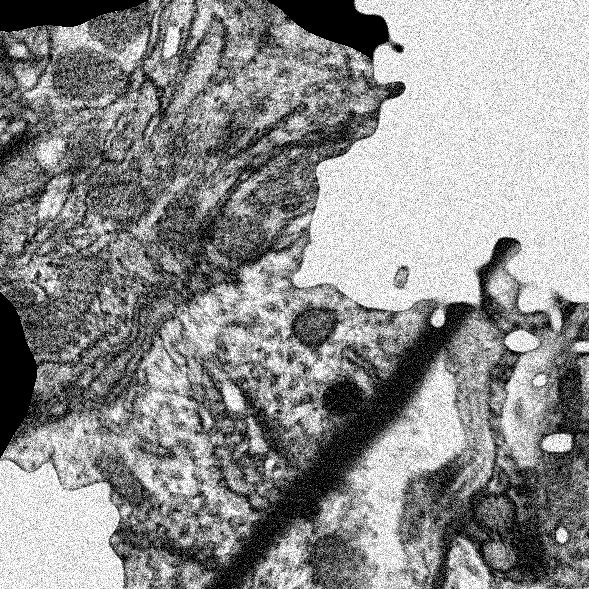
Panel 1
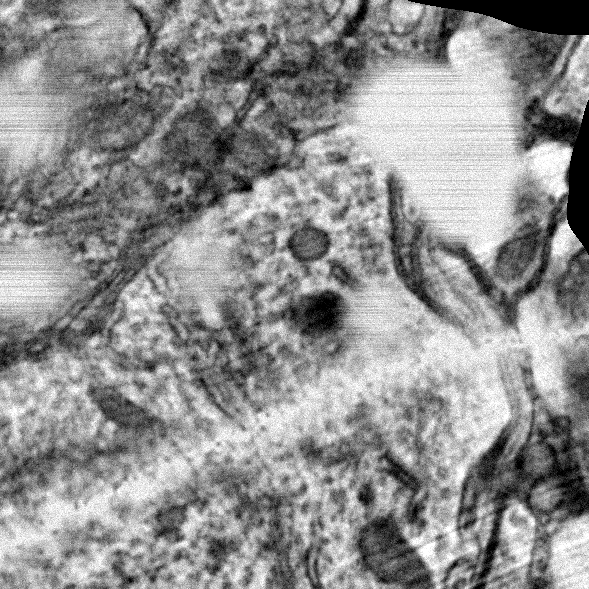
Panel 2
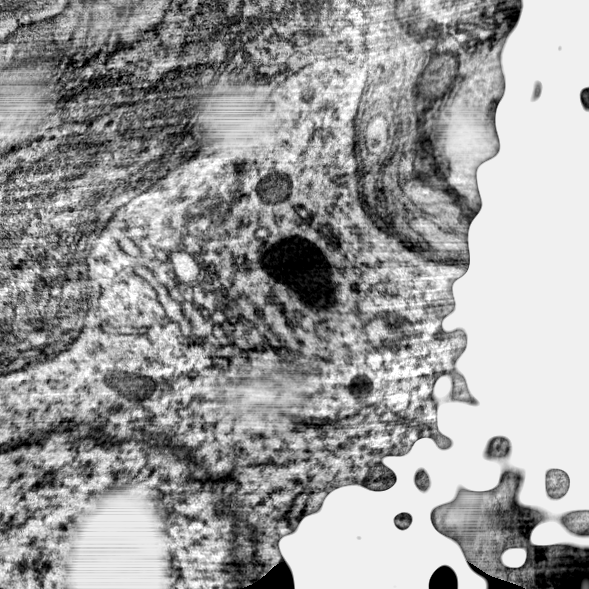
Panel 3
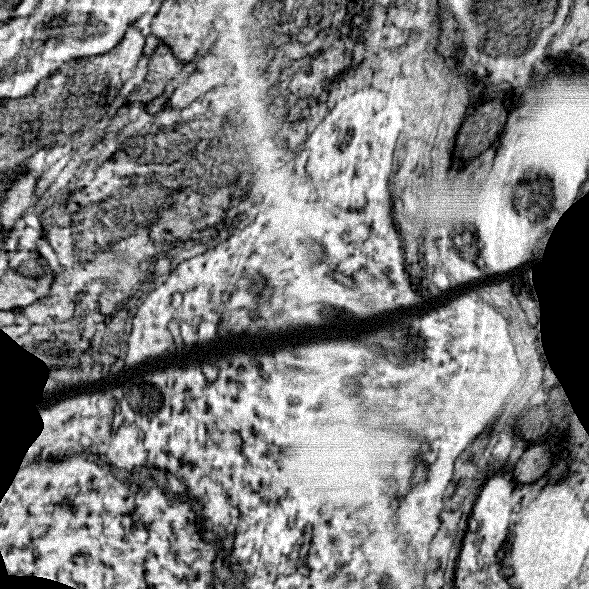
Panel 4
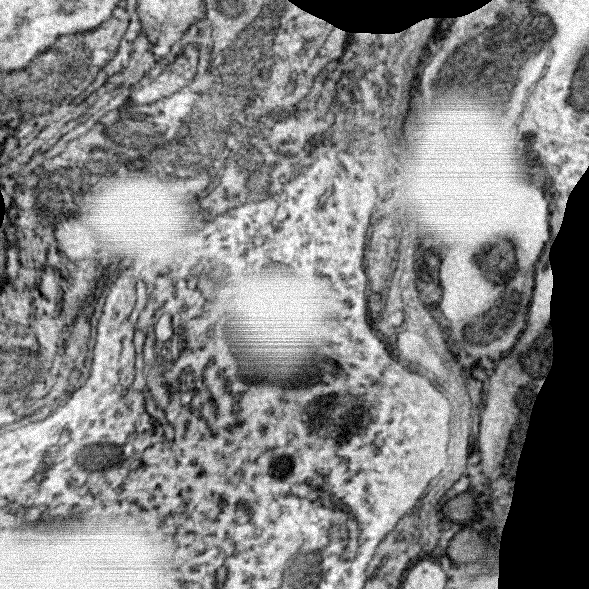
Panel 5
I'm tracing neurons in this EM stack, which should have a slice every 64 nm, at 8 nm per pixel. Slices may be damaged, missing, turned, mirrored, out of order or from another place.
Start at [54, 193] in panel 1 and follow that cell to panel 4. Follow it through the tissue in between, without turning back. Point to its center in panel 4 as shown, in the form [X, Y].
[20, 199]

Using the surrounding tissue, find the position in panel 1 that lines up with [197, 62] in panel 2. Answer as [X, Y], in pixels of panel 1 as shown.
[196, 141]

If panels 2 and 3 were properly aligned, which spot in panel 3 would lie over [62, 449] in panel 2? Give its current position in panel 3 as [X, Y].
[66, 418]

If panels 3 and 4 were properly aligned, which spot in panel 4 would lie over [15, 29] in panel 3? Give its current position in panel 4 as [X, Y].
[59, 60]

